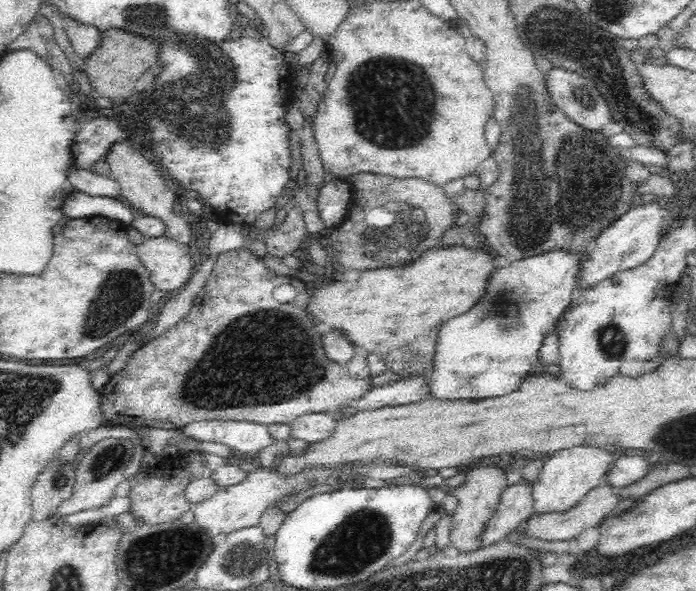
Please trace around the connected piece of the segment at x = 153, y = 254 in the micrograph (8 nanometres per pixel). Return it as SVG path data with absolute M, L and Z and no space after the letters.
M166 235L145 240L136 252L155 290L167 293L184 287L195 271L189 246Z

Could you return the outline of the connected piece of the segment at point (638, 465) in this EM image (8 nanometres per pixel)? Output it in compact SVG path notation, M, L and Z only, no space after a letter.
M623 453L616 455L615 462L609 469L604 482L610 482L614 488L620 490L644 480L654 465L644 455L626 456Z

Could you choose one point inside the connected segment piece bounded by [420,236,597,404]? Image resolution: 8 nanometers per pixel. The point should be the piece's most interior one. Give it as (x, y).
(486, 353)

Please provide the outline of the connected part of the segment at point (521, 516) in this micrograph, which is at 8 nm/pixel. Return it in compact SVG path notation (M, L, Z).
M522 478L518 484L512 484L500 494L497 512L490 518L484 529L484 546L505 540L506 532L510 532L520 521L526 521L533 510L533 488L532 481Z

